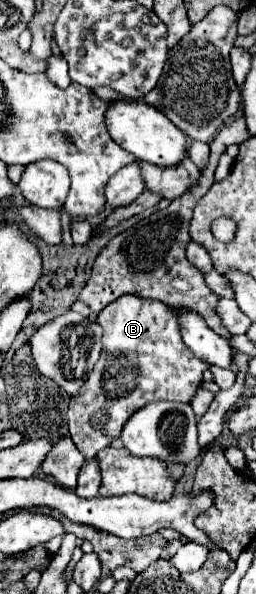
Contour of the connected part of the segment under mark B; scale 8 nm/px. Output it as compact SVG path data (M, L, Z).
M134 295L120 297L120 299L116 299L114 303L110 303L108 307L104 307L102 313L98 313L98 325L102 327L102 353L100 353L100 359L98 359L98 363L94 365L94 369L90 371L90 375L88 375L86 383L82 385L82 389L80 389L74 397L70 397L70 407L68 407L68 427L72 429L72 441L74 441L74 445L78 447L78 451L80 451L86 459L96 457L100 449L108 447L108 443L110 443L112 437L120 437L120 431L122 431L122 427L126 425L126 421L134 415L134 411L142 409L146 403L150 403L150 401L184 401L184 403L190 403L192 397L196 395L200 383L202 383L202 373L208 369L208 363L196 359L196 357L192 355L192 351L184 345L182 333L180 333L178 315L172 311L170 305L166 305L166 303L162 303L162 301L142 299L142 297L134 297Z

